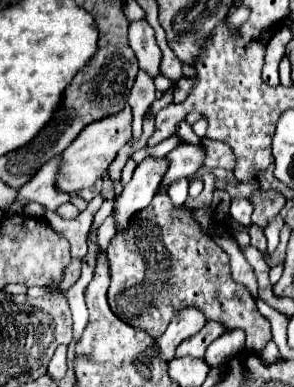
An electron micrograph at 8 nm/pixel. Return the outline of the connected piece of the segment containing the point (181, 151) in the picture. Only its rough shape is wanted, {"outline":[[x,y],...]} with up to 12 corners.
{"outline":[[178,145],[166,159],[170,167],[160,191],[176,179],[188,179],[202,167],[200,145]]}

